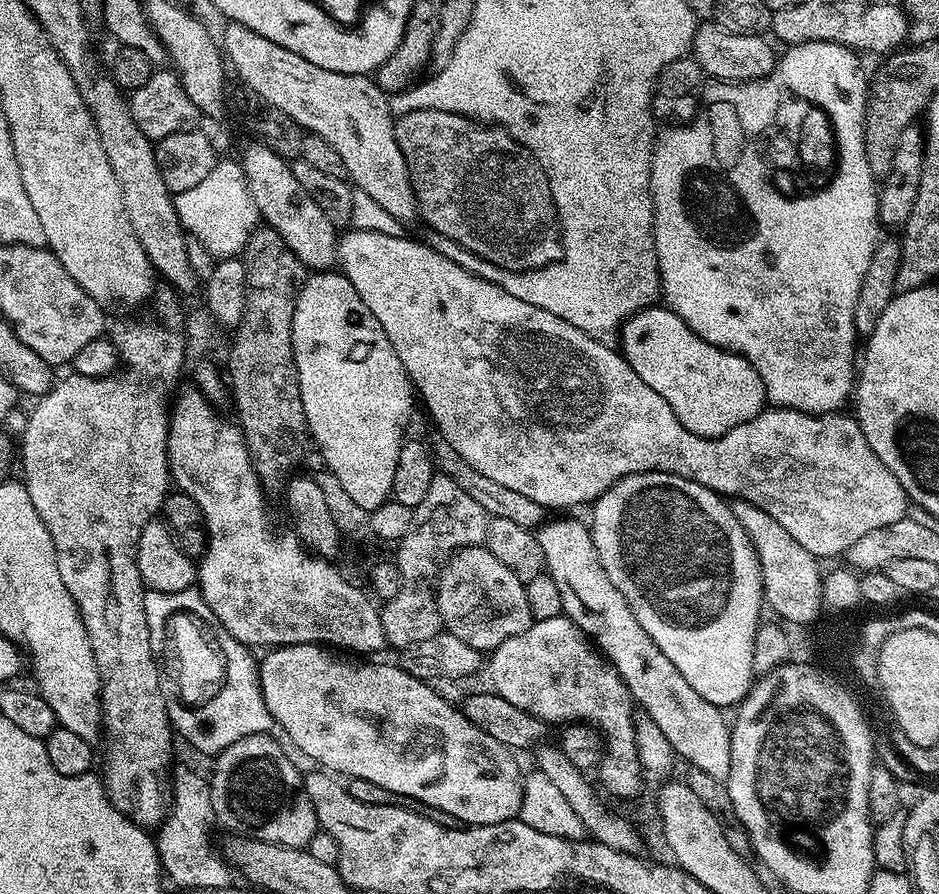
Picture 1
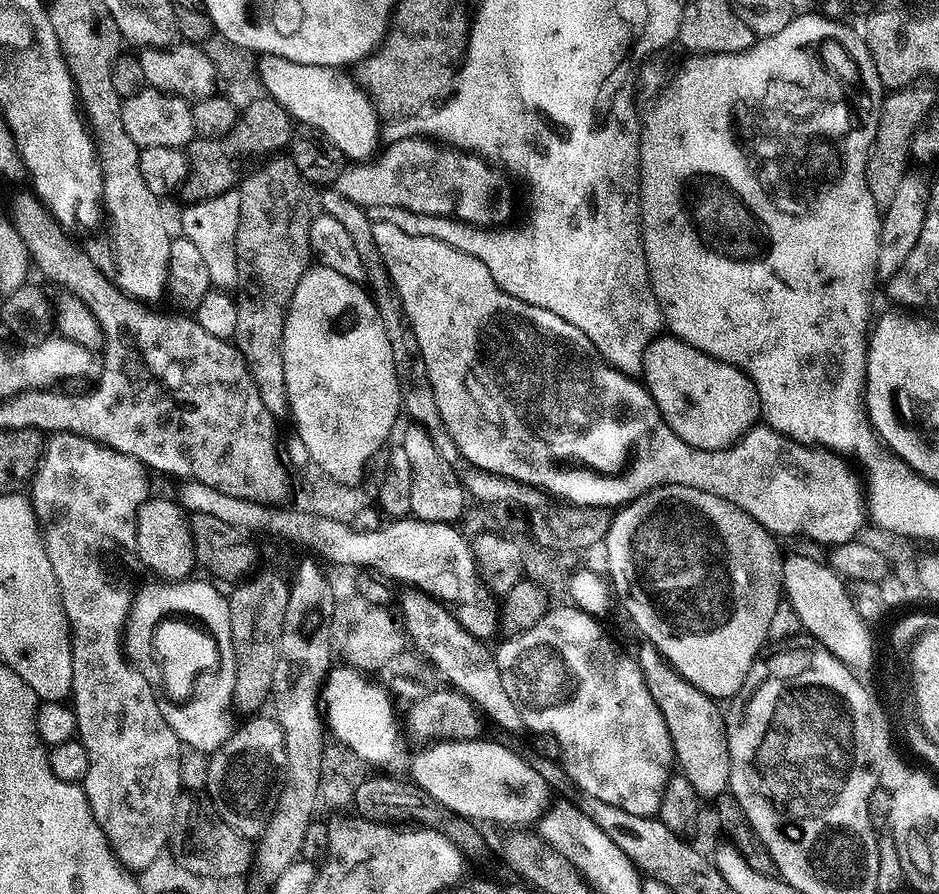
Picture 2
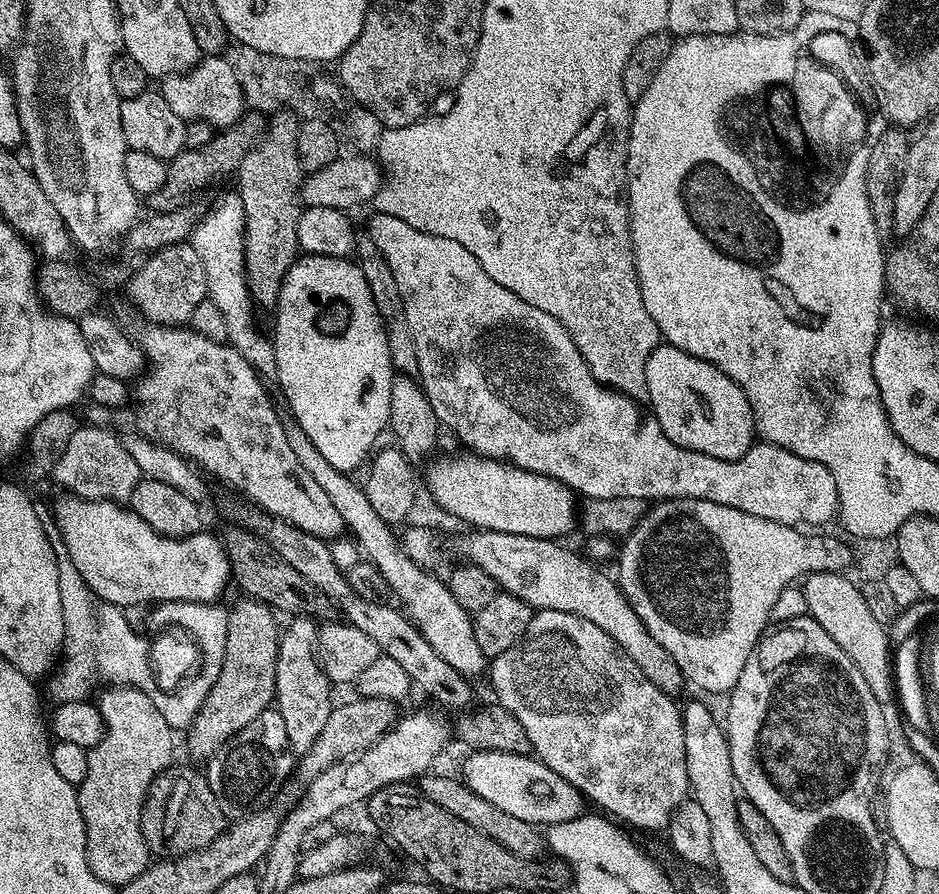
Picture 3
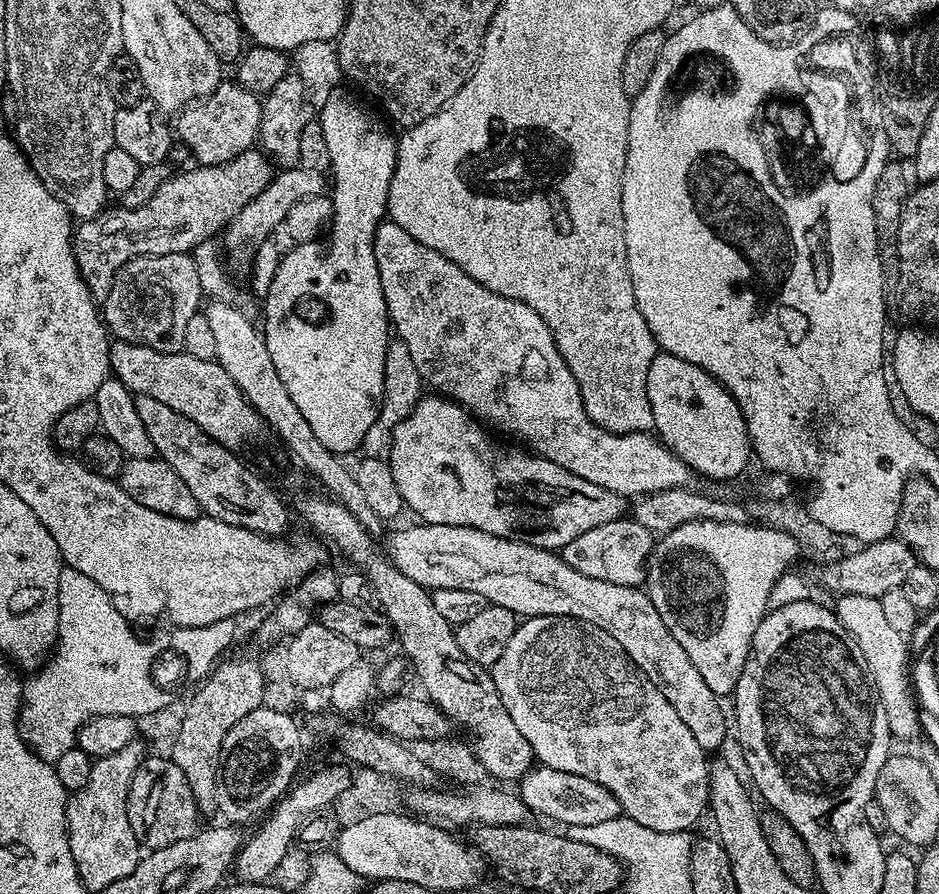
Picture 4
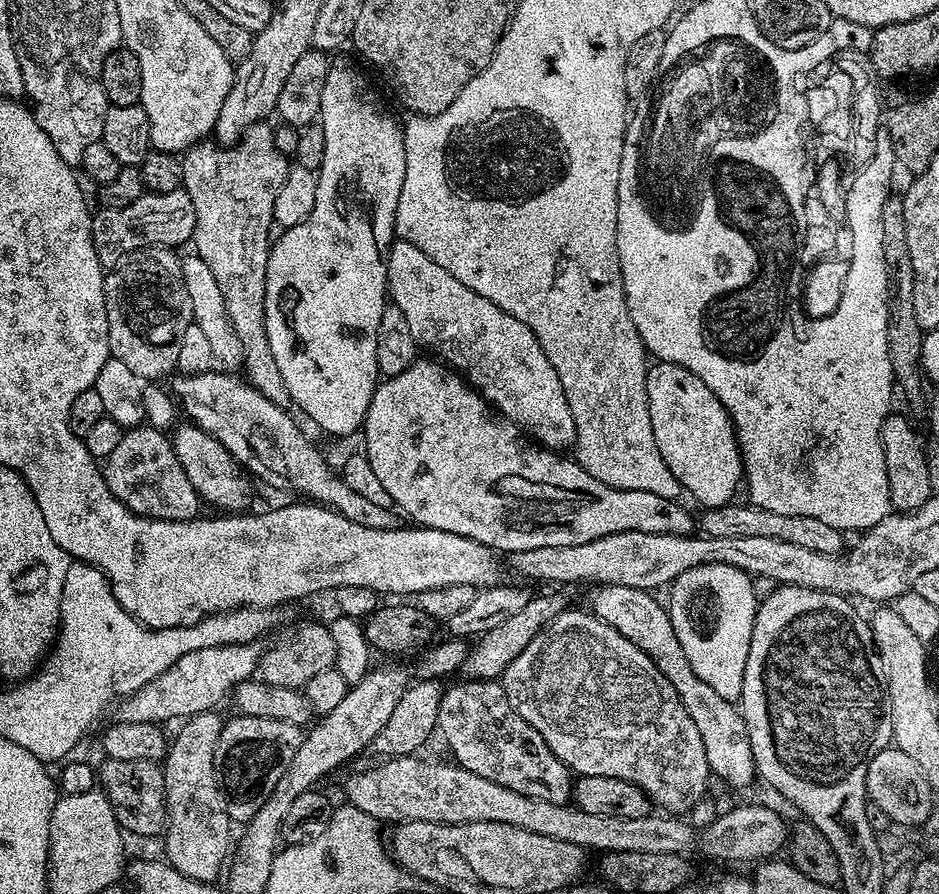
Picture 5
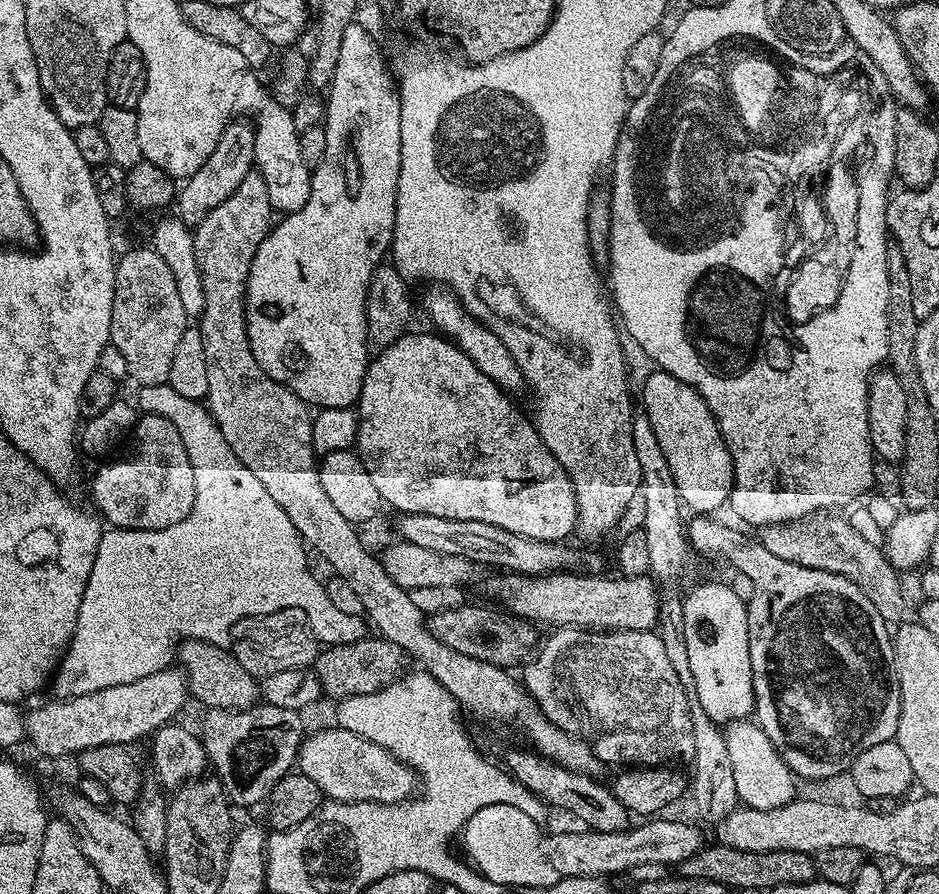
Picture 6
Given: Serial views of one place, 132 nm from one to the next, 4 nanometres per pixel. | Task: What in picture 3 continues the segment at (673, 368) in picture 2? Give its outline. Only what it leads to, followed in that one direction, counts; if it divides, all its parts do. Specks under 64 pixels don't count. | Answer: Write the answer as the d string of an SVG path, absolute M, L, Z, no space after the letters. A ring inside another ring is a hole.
M660 343L646 362L646 390L647 403L652 404L650 412L658 426L662 426L670 442L686 450L710 454L710 458L740 460L757 439L756 419L742 386L722 374L718 366L694 358L686 350Z

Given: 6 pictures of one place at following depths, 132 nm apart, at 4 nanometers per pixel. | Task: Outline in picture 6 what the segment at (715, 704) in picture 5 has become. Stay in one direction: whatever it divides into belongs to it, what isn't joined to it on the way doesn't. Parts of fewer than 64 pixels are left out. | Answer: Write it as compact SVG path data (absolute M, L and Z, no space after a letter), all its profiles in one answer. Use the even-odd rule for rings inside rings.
M748 718L734 720L723 729L723 733L726 747L730 752L731 769L734 770L739 803L745 808L754 810L774 810L778 806L789 804L794 798L792 792L794 773L786 766L774 742L766 738L759 724Z

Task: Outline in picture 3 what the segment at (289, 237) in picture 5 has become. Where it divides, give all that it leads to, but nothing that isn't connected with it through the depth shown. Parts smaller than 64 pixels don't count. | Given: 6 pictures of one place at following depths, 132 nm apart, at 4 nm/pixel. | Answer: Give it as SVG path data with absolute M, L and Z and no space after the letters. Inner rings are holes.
M301 255L282 282L274 315L276 333L270 336L274 365L284 400L292 411L291 419L304 431L306 438L314 442L318 454L322 454L334 470L355 473L355 468L360 463L363 465L377 447L376 439L383 432L385 435L388 428L390 386L394 379L386 330L359 263L342 256Z

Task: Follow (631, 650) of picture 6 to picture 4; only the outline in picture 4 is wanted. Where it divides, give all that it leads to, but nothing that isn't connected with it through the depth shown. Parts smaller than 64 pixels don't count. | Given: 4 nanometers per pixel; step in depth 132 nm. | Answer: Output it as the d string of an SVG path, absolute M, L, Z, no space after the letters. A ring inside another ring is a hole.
M529 616L517 627L514 638L510 638L506 651L502 653L502 658L492 665L490 669L494 678L494 686L498 686L498 694L502 698L502 706L506 706L506 714L514 718L514 726L530 742L532 755L543 767L562 770L566 774L582 774L582 778L590 778L606 790L614 794L620 803L620 811L623 815L629 816L636 822L642 823L653 830L658 831L689 831L695 829L695 824L699 822L700 815L705 815L710 804L710 793L708 791L708 770L710 767L709 757L704 748L694 742L694 734L690 734L690 726L678 718L678 710L662 698L658 686L646 678L646 674L622 650L622 646L606 630L598 630L598 626L588 624L585 620L575 620L569 616Z

